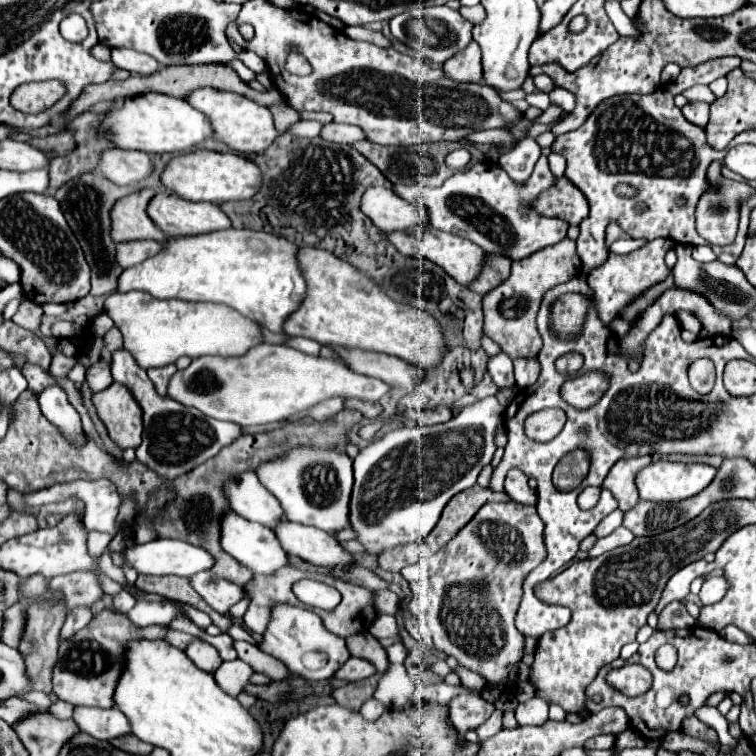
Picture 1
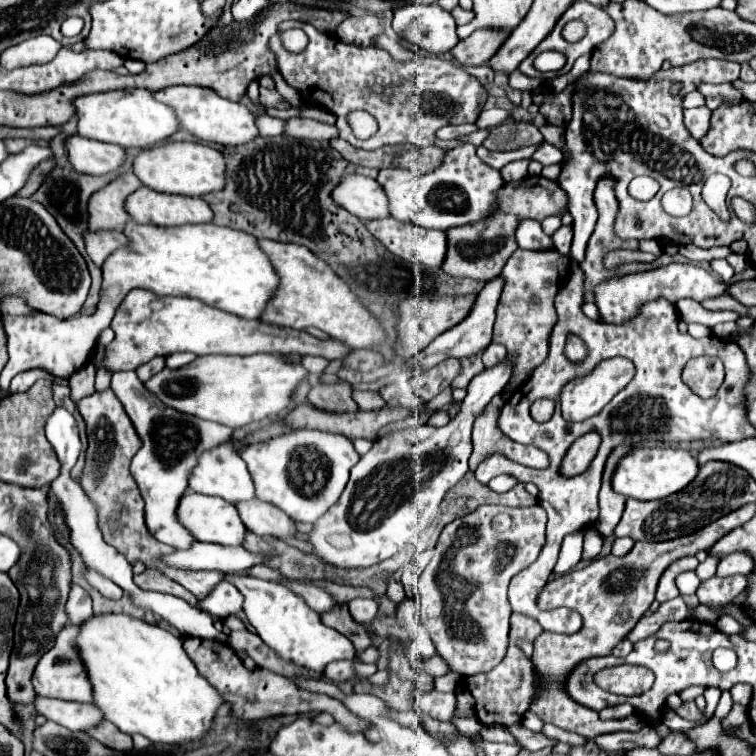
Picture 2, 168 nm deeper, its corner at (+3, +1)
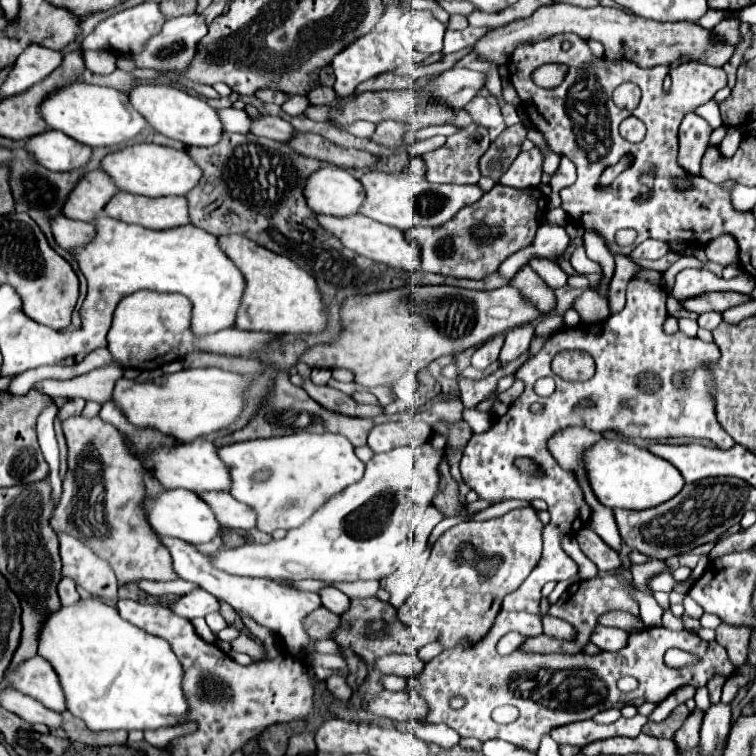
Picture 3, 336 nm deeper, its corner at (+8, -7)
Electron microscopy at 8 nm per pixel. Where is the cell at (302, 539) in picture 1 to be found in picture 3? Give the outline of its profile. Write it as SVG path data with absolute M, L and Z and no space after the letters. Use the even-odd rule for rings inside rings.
M212 490L212 492L202 492L198 496L212 508L212 512L222 528L240 530L240 532L254 528L254 510L250 510L250 506L234 500L228 492Z

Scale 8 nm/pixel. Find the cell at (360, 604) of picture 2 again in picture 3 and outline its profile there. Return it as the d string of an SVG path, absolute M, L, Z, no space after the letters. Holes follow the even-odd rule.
M324 586L324 588L320 588L320 590L318 590L318 596L320 596L322 604L324 604L328 610L332 610L334 614L342 614L342 612L350 606L350 598L348 598L344 592L340 592L338 588L334 588L334 586Z

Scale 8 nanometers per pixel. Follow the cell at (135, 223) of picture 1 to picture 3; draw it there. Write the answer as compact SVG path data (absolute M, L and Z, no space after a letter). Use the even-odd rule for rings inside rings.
M102 170L86 172L76 182L72 192L68 194L66 204L62 206L62 214L68 218L74 218L74 220L92 222L94 216L98 216L102 212L106 202L116 192L118 192L118 188L110 180L110 176L106 176L106 172L102 172Z

